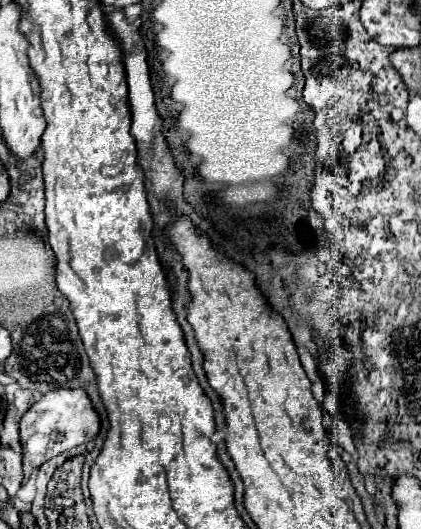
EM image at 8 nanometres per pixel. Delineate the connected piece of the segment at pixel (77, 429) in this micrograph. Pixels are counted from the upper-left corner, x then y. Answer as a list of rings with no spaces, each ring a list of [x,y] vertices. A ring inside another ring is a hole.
[[[83,388],[47,392],[21,418],[21,448],[25,456],[25,482],[29,480],[33,468],[41,466],[49,458],[65,450],[71,450],[73,446],[91,442],[99,434],[99,428],[101,428],[101,418],[97,410],[93,408],[89,394]]]

